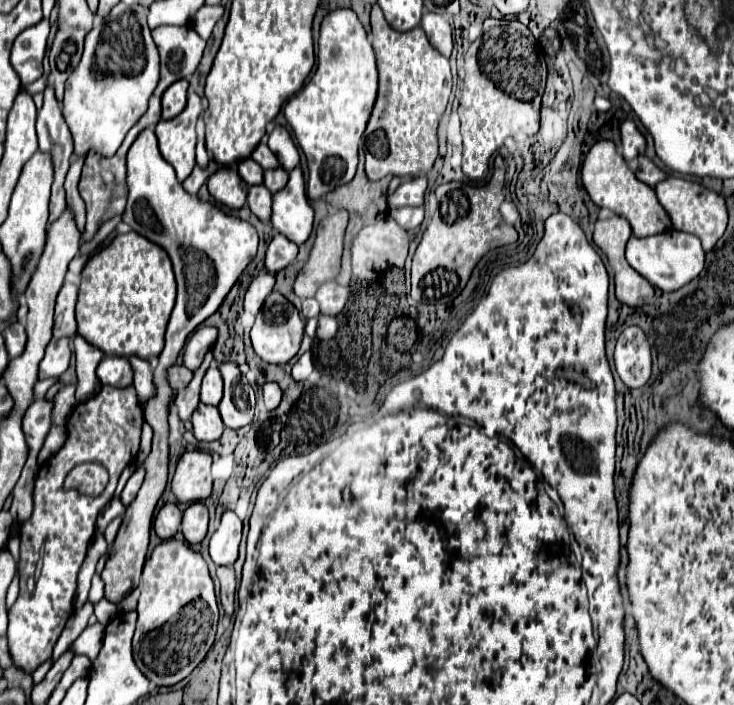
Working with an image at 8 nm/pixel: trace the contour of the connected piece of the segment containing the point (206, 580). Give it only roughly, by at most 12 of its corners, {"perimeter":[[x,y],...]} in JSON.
{"perimeter":[[185,541],[145,561],[135,663],[175,685],[205,659],[219,611]]}

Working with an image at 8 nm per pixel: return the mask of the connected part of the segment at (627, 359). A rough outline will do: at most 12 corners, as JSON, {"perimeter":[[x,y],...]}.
{"perimeter":[[639,327],[615,345],[615,371],[629,389],[651,375],[651,349]]}

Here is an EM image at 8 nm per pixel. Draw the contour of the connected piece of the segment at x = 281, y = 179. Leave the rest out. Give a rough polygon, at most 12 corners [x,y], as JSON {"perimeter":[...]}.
{"perimeter":[[267,169],[263,183],[271,193],[283,189],[289,173]]}

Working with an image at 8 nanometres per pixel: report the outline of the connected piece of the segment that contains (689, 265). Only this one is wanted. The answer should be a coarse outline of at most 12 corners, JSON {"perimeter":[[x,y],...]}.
{"perimeter":[[677,229],[631,237],[629,265],[661,291],[705,267],[699,237]]}

